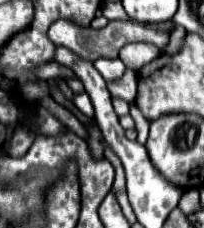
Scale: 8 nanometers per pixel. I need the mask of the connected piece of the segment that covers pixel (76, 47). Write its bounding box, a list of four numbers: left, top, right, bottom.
[49,21,169,59]

